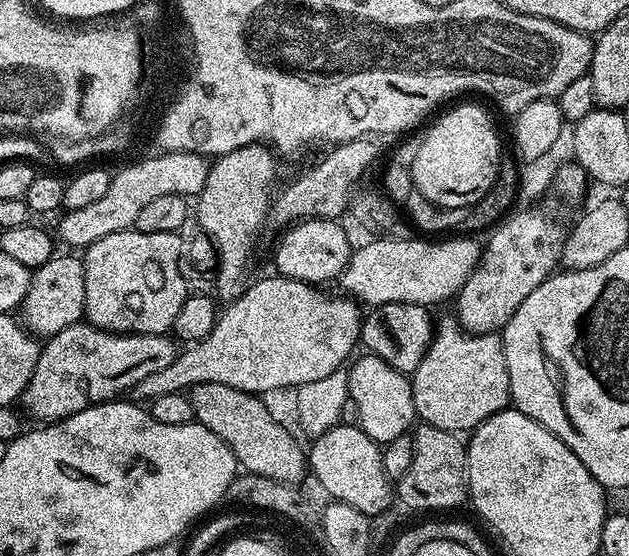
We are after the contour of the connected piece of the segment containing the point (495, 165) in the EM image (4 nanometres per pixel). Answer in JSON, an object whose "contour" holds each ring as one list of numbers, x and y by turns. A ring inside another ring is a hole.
{"contour":[[461,104,450,112,442,111,437,121,425,132,421,145,415,148,415,166,411,166,413,186,416,192,423,194,431,202,443,207,470,207,491,186,497,177,497,171,501,168,503,153,501,153,501,140,497,137,497,128,493,120,477,104]]}

